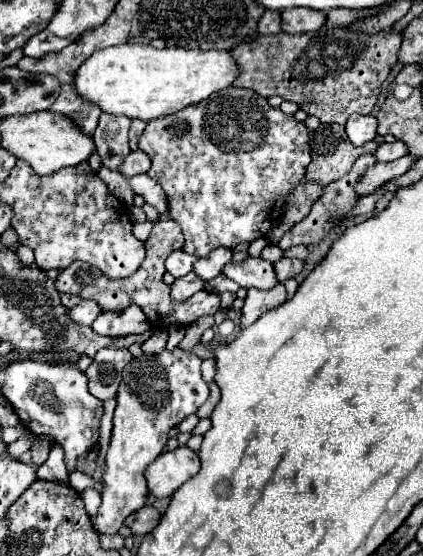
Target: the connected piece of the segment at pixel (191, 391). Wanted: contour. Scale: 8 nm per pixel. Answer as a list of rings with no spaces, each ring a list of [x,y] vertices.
[[[175,348],[173,352],[165,350],[155,356],[143,354],[141,358],[131,360],[123,368],[123,380],[121,380],[119,392],[117,392],[117,408],[113,414],[111,442],[109,442],[109,450],[105,454],[105,464],[103,464],[103,490],[101,490],[103,502],[99,506],[99,514],[95,518],[91,518],[91,522],[99,534],[117,534],[121,530],[121,526],[125,524],[125,518],[145,506],[149,492],[147,492],[147,482],[145,482],[143,470],[165,450],[169,430],[175,428],[189,414],[195,414],[197,408],[209,396],[209,386],[201,378],[199,366],[201,366],[201,360],[193,352],[183,352],[181,348]]]

